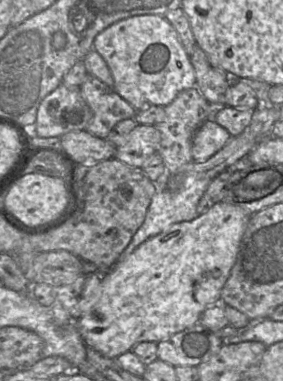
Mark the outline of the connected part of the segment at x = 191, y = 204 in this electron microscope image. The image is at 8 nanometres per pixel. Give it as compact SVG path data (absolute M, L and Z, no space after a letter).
M165 173L160 180L155 182L157 184L157 190L148 207L145 220L134 234L123 255L130 255L144 241L167 230L171 225L191 221L199 216L197 211L198 203L212 179L206 178L204 175L180 176L182 179L181 188L178 190L169 190L166 187L167 178L168 174Z

